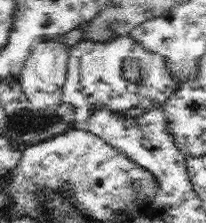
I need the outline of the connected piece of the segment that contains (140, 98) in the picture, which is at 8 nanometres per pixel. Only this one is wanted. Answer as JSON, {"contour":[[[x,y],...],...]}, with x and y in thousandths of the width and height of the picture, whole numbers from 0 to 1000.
{"contour":[[[626,157],[539,188],[398,179],[350,211],[325,256],[306,457],[364,480],[369,570],[417,578],[437,534],[495,489],[655,543],[738,493],[791,489],[791,471],[879,408],[883,372],[854,363],[825,296],[811,256],[699,220]]]}

